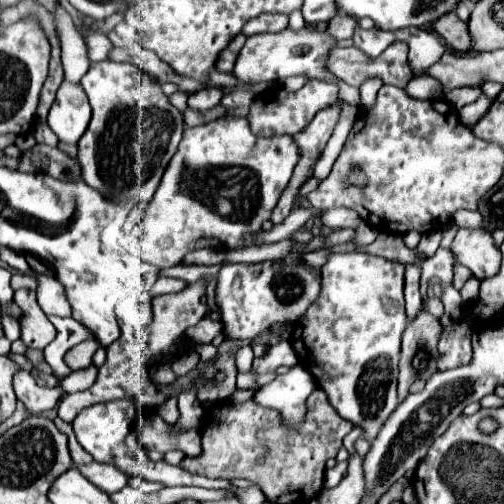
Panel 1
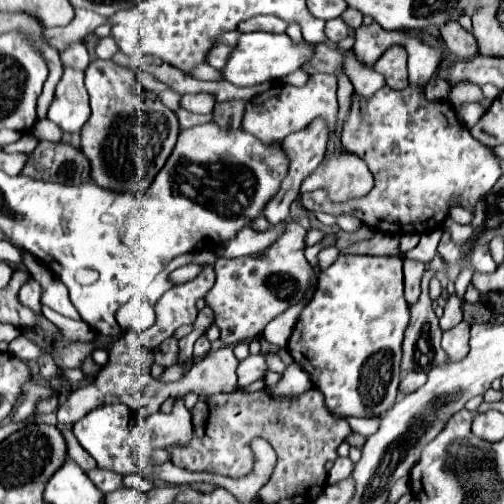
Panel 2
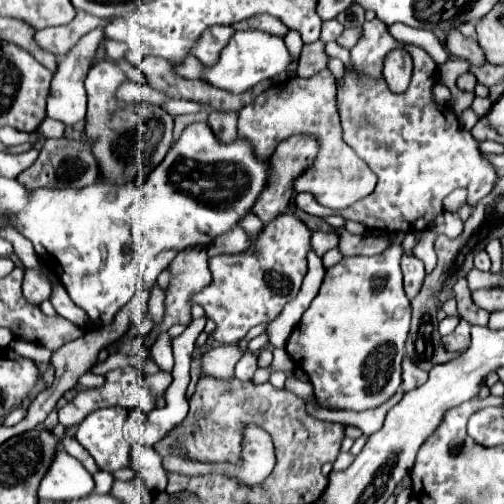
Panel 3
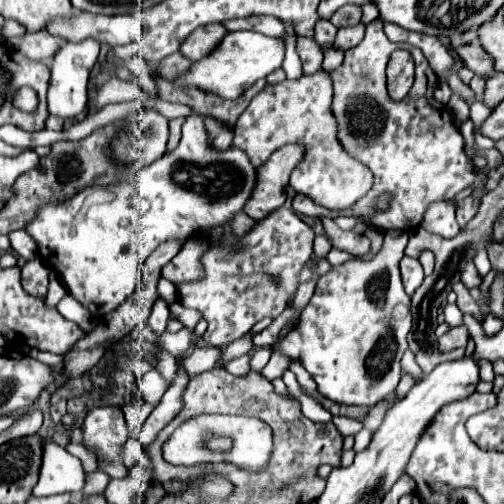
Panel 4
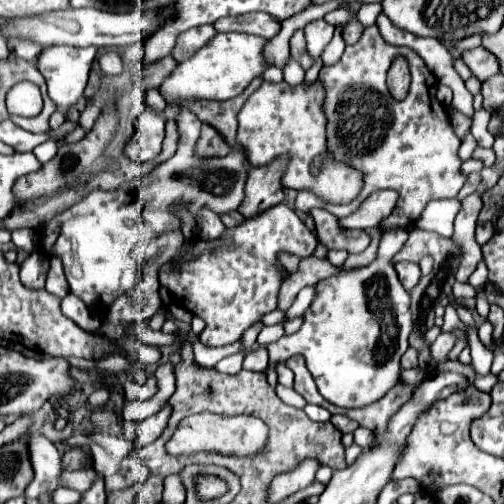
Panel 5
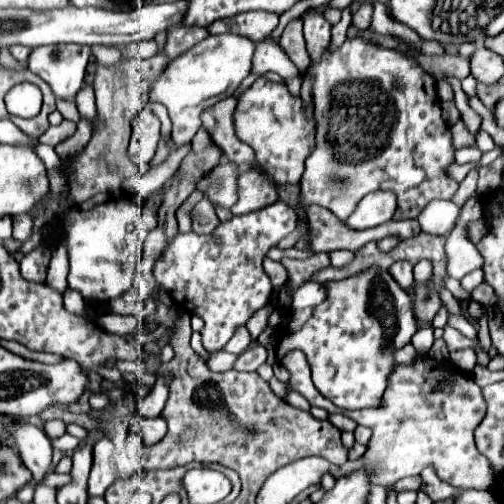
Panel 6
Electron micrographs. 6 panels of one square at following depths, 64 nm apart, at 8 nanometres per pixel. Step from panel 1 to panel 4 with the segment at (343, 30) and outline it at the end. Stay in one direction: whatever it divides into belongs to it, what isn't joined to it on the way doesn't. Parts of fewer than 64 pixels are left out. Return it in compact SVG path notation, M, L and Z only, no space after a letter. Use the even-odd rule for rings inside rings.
M318 20L316 26L314 26L314 36L312 36L312 40L314 40L318 46L332 44L334 38L336 38L336 32L338 32L338 28L336 28L332 22L328 22L328 20Z

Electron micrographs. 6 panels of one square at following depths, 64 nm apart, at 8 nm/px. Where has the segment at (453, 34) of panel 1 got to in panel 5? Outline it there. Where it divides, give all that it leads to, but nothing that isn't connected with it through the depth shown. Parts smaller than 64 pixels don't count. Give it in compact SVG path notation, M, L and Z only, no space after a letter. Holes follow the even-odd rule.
M466 50L462 52L462 58L480 82L486 82L488 78L500 72L498 58L488 50Z

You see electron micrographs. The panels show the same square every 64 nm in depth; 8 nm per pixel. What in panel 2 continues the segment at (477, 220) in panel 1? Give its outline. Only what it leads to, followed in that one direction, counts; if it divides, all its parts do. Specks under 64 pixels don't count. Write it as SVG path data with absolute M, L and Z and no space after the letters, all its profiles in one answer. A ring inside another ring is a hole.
M457 206L450 209L449 216L460 224L470 224L473 214L464 208Z

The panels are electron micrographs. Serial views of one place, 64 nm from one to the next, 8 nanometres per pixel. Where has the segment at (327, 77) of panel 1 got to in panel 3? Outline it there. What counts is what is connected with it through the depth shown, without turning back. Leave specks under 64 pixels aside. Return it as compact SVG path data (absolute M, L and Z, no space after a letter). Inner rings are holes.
M256 30L236 32L232 40L224 46L224 50L220 52L218 62L214 66L204 66L200 80L214 84L214 86L224 86L226 92L240 94L252 88L254 84L258 84L260 80L274 78L286 72L290 60L292 60L290 52L280 36L268 36L266 32L256 32Z

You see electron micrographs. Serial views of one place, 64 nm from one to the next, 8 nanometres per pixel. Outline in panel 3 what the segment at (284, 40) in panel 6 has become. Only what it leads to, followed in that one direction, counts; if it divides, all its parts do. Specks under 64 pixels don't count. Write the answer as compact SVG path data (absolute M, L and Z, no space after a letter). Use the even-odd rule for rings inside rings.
M320 40L304 44L300 52L300 66L298 66L298 76L312 76L320 70L324 70L328 64L328 56L324 52L324 44Z

